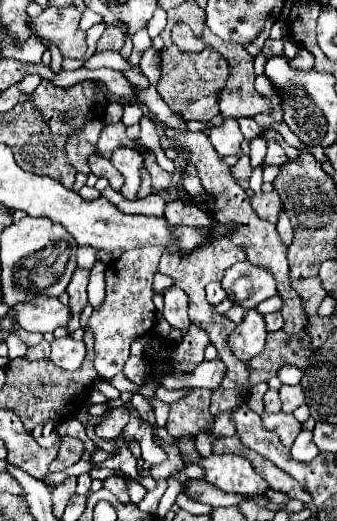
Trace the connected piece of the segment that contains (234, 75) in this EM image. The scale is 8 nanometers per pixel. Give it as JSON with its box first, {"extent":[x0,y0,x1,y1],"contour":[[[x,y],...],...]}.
{"extent":[194,28,270,118],"contour":[[[204,28],[204,36],[198,38],[198,44],[194,44],[194,46],[200,46],[200,50],[204,50],[204,48],[216,48],[216,50],[222,52],[224,58],[228,58],[228,62],[230,62],[230,78],[228,78],[228,82],[226,82],[226,86],[224,86],[224,92],[220,94],[220,112],[222,112],[226,118],[242,118],[242,116],[252,118],[252,116],[256,116],[256,114],[260,114],[260,112],[268,112],[268,104],[270,104],[270,102],[266,102],[266,98],[260,96],[260,94],[254,90],[254,78],[256,78],[256,74],[252,72],[252,60],[254,60],[254,58],[252,58],[240,44],[220,40],[220,38],[214,36],[208,28]]]}

